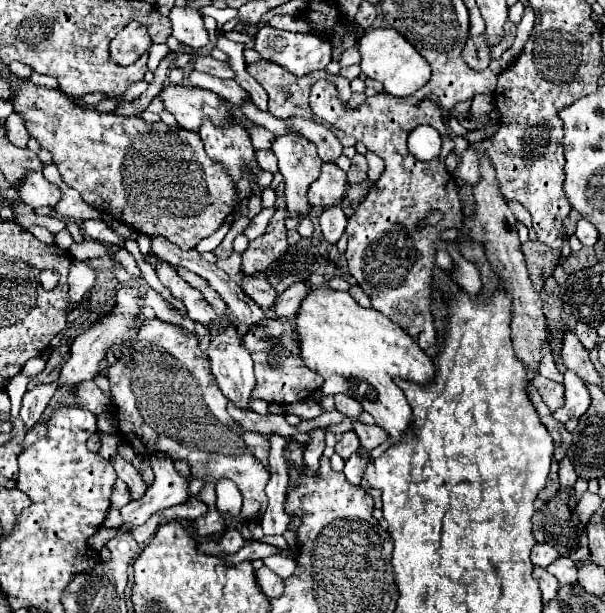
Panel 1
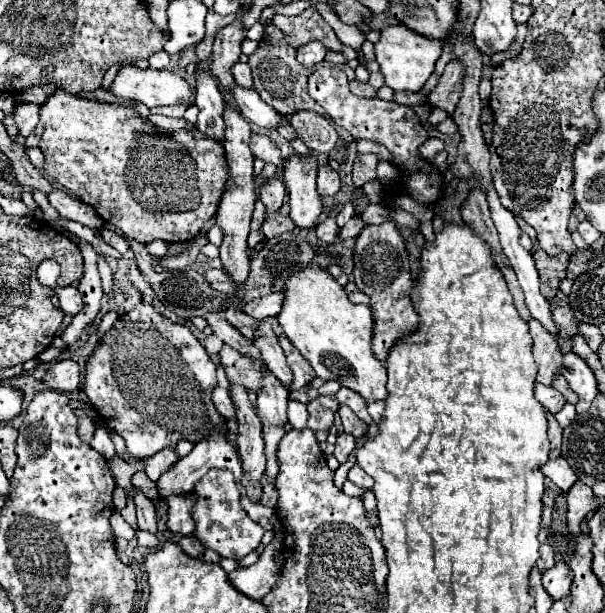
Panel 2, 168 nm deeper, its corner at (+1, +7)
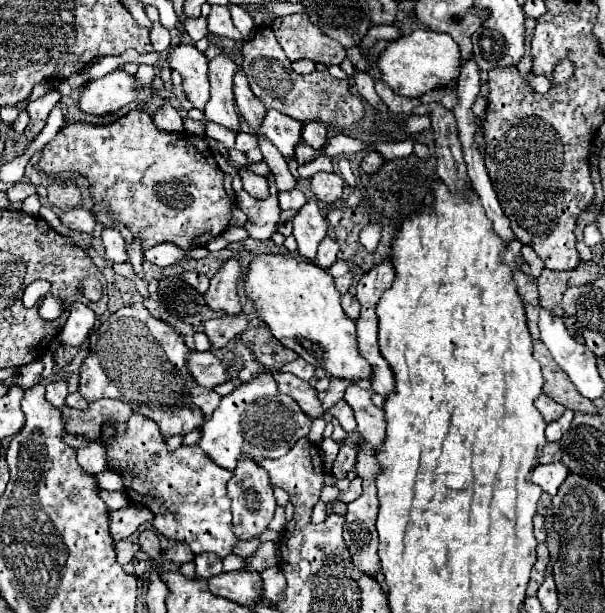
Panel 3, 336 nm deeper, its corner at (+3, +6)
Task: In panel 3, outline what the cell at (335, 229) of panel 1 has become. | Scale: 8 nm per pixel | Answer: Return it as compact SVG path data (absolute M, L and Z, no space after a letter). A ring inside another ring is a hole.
M326 236L326 238L320 242L320 246L318 246L318 256L316 256L318 266L320 266L320 268L330 268L330 266L336 262L336 254L338 254L338 244L336 244L336 240L330 238L330 236Z

